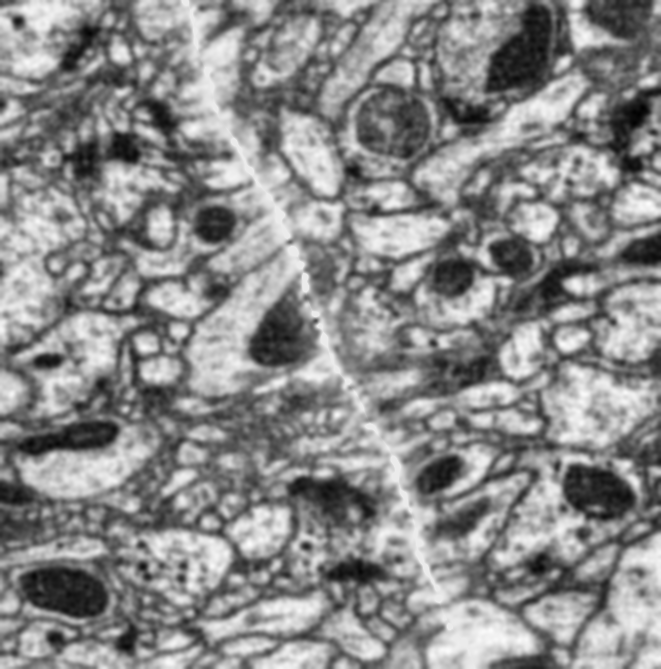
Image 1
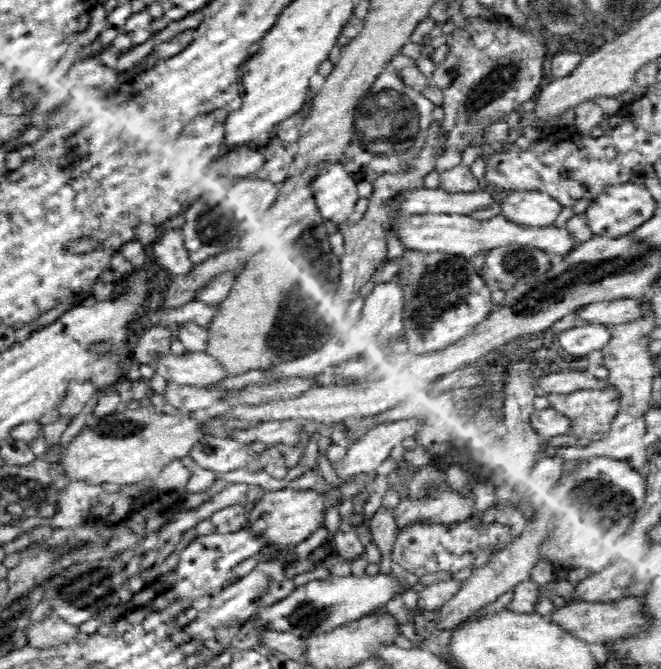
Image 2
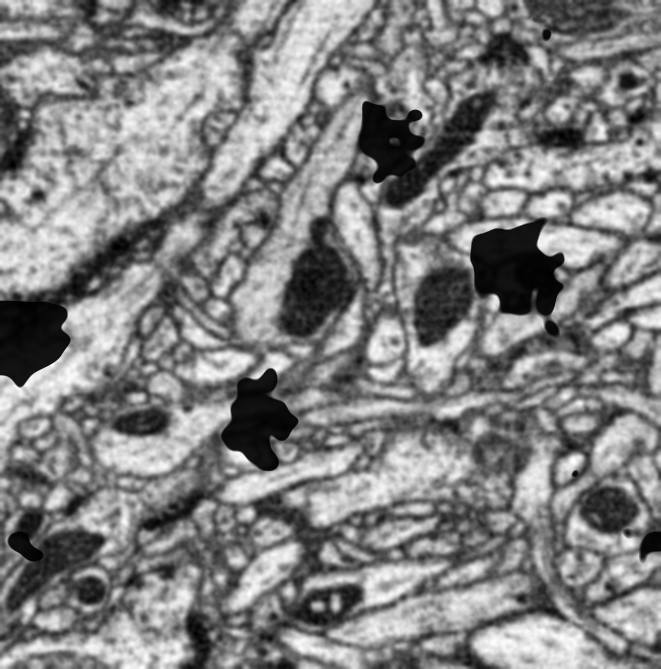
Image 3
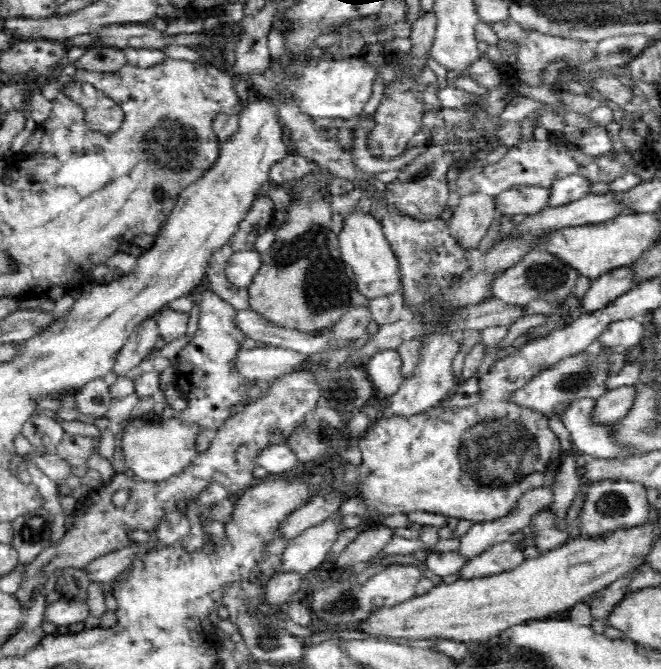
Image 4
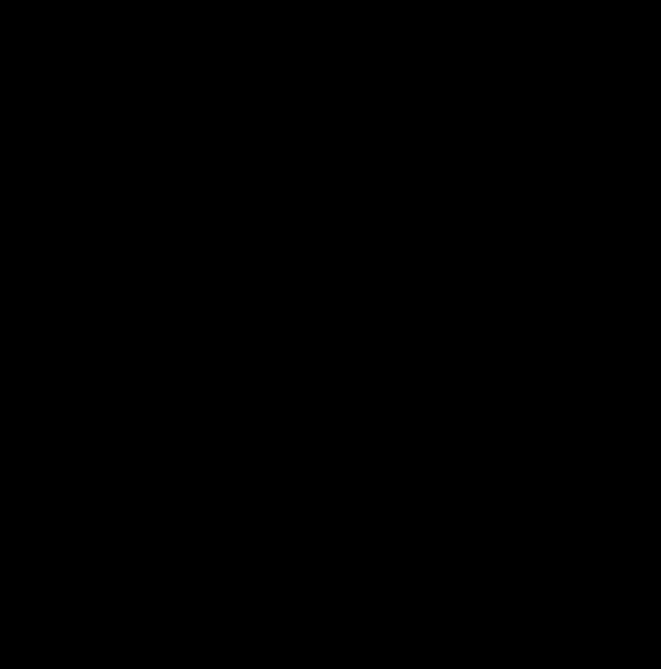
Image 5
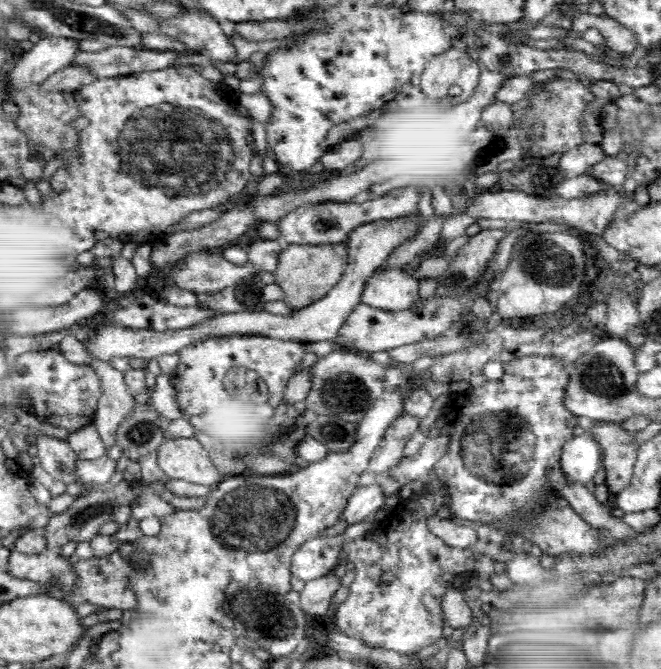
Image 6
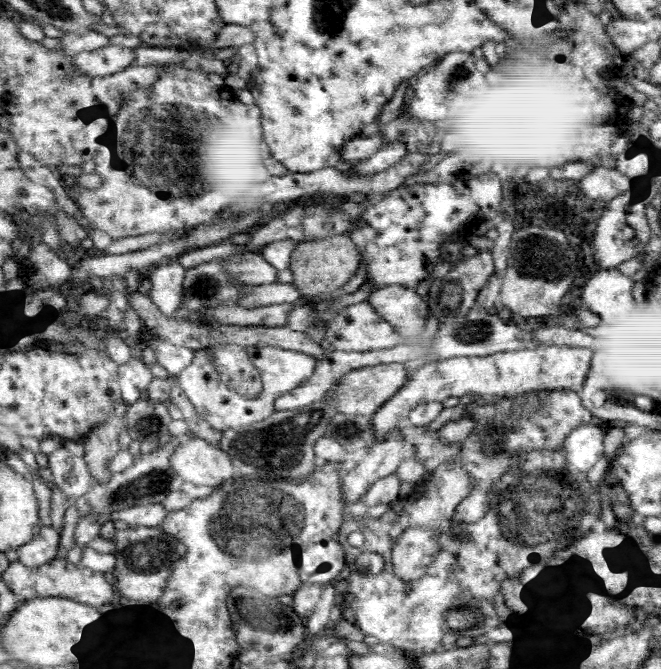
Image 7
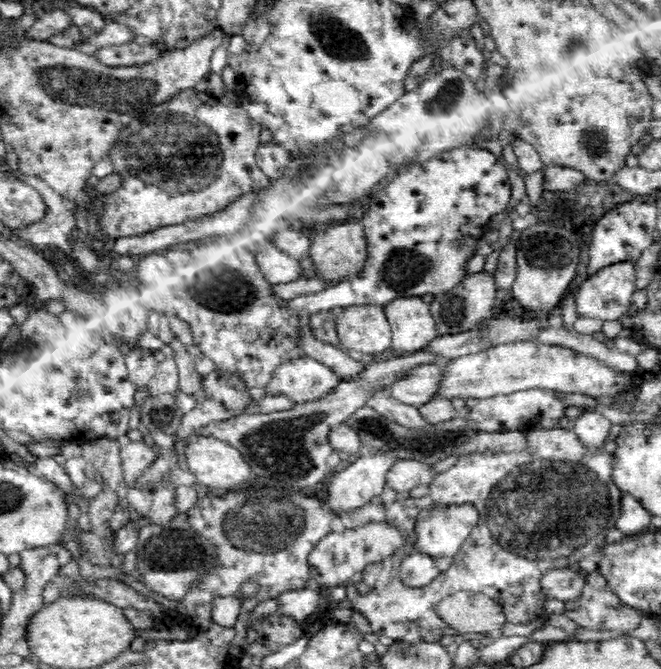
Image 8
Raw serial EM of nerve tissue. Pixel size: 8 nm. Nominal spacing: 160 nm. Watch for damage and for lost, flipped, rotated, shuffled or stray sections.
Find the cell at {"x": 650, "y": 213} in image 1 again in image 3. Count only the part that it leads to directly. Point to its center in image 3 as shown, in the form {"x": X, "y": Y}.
{"x": 620, "y": 211}

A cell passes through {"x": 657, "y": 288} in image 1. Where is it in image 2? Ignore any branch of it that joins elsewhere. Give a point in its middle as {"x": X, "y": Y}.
{"x": 627, "y": 357}

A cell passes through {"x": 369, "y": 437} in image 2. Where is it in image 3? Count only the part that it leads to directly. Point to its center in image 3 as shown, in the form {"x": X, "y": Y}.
{"x": 249, "y": 489}

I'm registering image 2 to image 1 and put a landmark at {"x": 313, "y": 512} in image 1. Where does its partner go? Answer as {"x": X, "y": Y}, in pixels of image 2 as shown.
{"x": 316, "y": 510}

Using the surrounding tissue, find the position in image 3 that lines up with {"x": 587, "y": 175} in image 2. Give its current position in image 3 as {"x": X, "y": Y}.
{"x": 593, "y": 180}

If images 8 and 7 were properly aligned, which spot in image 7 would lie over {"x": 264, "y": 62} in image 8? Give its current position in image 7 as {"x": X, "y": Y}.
{"x": 269, "y": 59}

